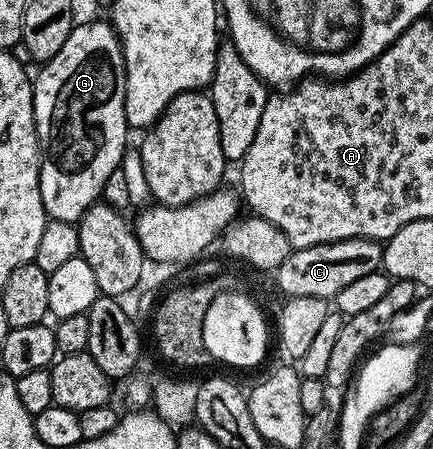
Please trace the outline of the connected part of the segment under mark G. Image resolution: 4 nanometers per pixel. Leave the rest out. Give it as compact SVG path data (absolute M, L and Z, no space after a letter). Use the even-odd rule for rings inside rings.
M109 21L102 22L86 22L75 25L73 32L68 36L68 40L64 40L64 48L60 48L60 52L56 52L56 56L52 56L52 60L41 63L42 70L37 75L33 75L34 84L34 123L36 124L36 132L38 133L38 187L40 188L40 200L46 209L47 219L56 221L64 221L68 223L77 223L78 219L84 216L84 212L89 206L94 205L103 197L102 189L106 186L106 181L110 177L119 173L123 154L128 149L126 143L126 134L128 135L128 127L126 125L126 117L124 116L124 84L126 83L126 69L124 68L124 56L122 55L122 45L118 42L118 36L114 32L113 26Z

